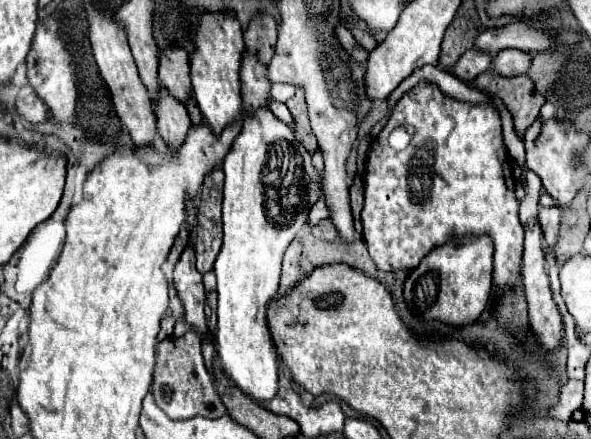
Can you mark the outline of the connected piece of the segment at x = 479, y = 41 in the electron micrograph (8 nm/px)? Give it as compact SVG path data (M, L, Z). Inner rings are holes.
M516 19L504 27L498 29L488 29L478 33L474 41L474 49L482 53L496 55L498 51L504 49L520 49L520 51L544 51L550 47L550 37L548 31L536 27L536 25L526 25L526 21Z

